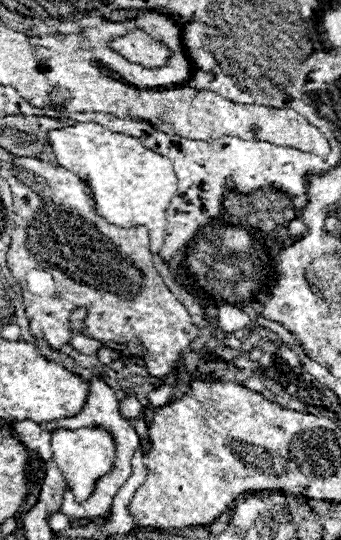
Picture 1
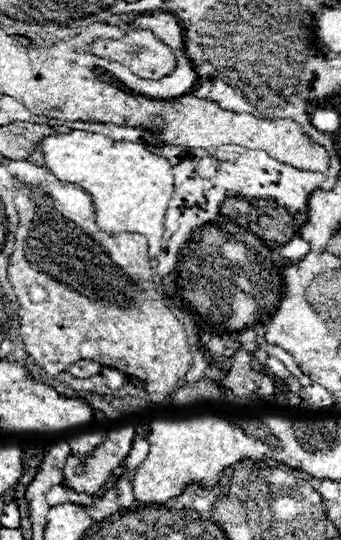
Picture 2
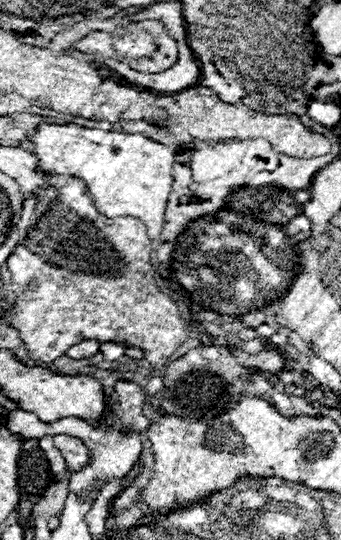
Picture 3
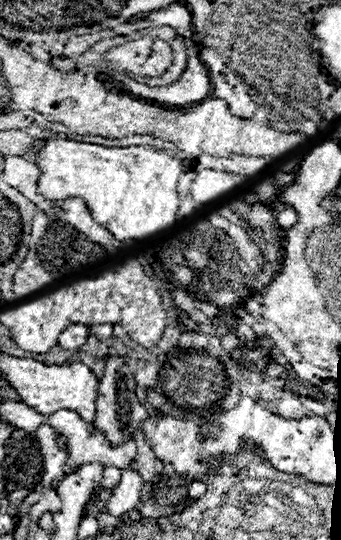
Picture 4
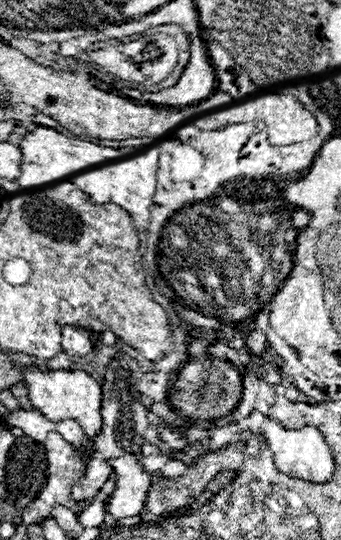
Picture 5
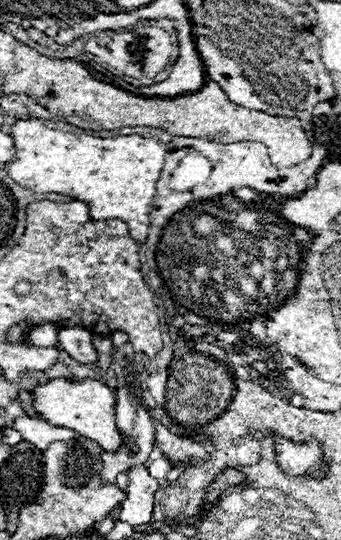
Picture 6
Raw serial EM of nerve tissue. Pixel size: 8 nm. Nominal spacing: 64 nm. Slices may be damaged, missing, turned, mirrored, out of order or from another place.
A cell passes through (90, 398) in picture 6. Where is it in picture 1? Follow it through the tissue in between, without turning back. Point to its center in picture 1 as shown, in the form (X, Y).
(21, 386)

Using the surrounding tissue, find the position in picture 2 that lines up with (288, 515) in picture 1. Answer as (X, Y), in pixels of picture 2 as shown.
(288, 497)

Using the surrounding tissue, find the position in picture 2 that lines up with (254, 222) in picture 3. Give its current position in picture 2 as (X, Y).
(250, 234)

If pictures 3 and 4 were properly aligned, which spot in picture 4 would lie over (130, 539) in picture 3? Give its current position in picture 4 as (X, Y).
(126, 535)

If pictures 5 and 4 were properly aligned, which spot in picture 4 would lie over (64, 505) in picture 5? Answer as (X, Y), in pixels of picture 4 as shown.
(60, 500)

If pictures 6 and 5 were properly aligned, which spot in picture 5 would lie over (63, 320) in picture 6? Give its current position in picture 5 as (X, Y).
(57, 311)

